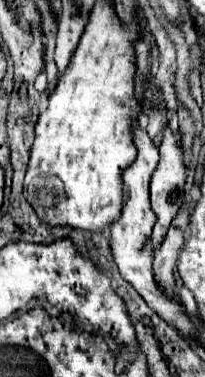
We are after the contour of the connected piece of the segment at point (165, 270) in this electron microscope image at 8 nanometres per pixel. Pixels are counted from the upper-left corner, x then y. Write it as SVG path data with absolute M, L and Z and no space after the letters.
M181 210L175 216L175 220L173 220L173 224L171 224L171 228L169 228L163 244L161 244L161 248L155 252L155 262L153 262L155 280L169 294L173 294L173 288L175 288L173 270L175 270L181 246L185 242L185 230L187 230L187 226L189 226L189 212Z

